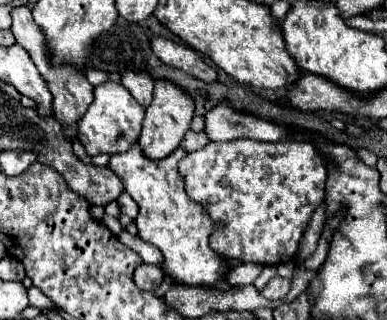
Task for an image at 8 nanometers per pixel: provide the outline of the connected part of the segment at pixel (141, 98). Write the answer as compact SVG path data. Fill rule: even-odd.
M125 72L121 76L121 84L131 92L131 96L143 108L147 108L151 104L151 98L153 98L153 80L151 80L149 74L145 74L145 72Z

